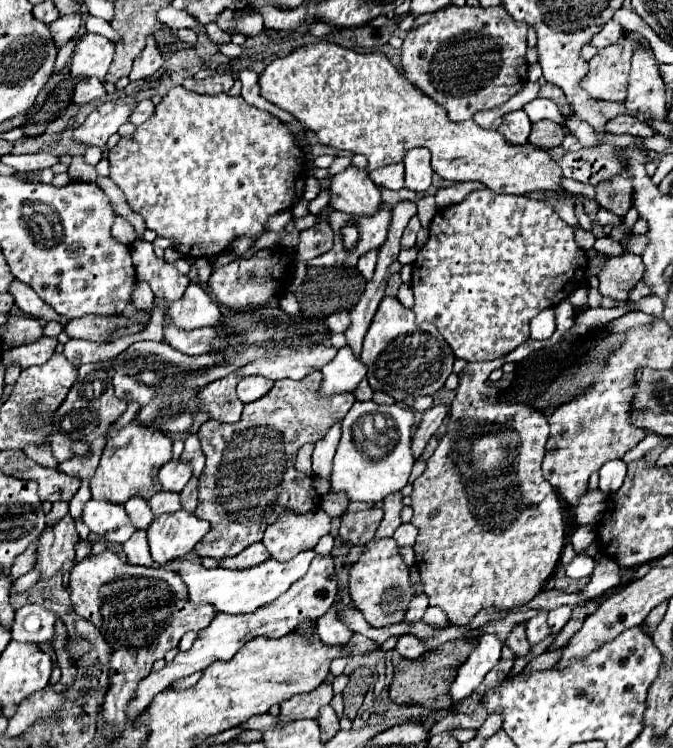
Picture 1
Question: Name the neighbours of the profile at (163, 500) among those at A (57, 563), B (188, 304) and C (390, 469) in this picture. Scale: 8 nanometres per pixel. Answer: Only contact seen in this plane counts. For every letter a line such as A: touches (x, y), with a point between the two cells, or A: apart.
A: apart
B: apart
C: apart

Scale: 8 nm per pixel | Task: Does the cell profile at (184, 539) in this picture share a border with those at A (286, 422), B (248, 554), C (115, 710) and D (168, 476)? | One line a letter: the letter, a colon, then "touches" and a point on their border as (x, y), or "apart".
A: touches (207, 531)
B: apart
C: touches (161, 565)
D: apart

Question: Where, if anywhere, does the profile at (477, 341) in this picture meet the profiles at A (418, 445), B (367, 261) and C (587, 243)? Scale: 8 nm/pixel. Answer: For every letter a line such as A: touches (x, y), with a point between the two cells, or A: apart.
A: apart
B: apart
C: touches (576, 241)

